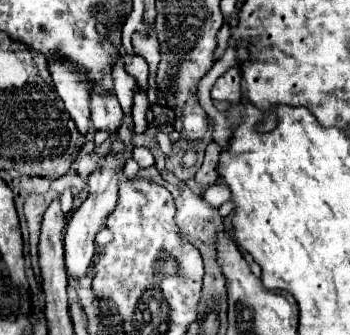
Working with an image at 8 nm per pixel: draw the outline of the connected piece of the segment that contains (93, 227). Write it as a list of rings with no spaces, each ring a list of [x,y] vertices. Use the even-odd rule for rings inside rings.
[[[131,112],[125,114],[125,120],[121,120],[121,128],[117,132],[125,144],[125,150],[115,154],[115,156],[101,158],[99,166],[89,176],[89,198],[71,214],[71,220],[67,222],[67,228],[65,228],[65,266],[67,266],[69,276],[73,276],[73,278],[87,274],[91,258],[95,254],[95,234],[105,226],[109,212],[117,204],[117,172],[121,172],[125,168],[125,162],[129,158],[133,158],[131,154],[135,148],[131,142],[133,140],[133,116],[131,116]]]

